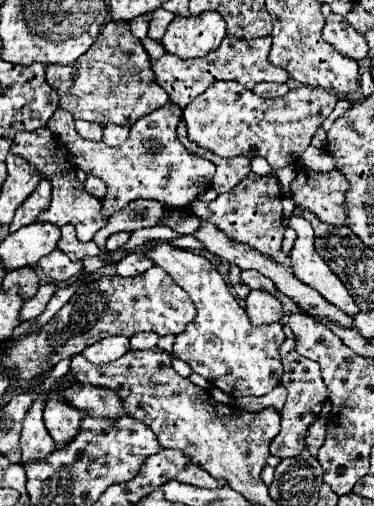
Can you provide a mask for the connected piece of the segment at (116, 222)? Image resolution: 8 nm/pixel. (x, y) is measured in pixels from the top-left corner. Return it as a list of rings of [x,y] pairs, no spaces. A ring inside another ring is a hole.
[[[131,201],[129,205],[125,205],[125,209],[117,211],[109,219],[105,229],[101,229],[95,235],[95,243],[103,251],[109,235],[119,231],[135,231],[141,227],[153,227],[153,225],[159,225],[163,217],[165,217],[165,207],[159,201]]]

